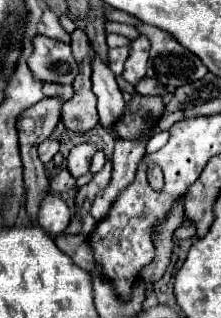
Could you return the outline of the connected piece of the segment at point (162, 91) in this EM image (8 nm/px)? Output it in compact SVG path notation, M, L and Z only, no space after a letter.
M143 77L143 79L135 85L135 89L137 89L137 93L141 93L141 95L159 95L159 97L169 95L167 89L165 89L161 83L157 83L155 79L149 79L149 77Z

